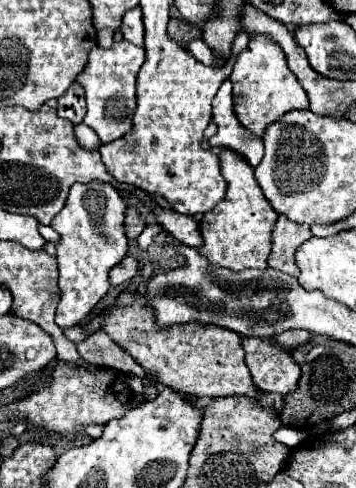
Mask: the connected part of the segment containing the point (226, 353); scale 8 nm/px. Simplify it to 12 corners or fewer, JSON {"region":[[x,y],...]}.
{"region":[[145,297],[113,305],[107,335],[189,397],[257,389],[241,337],[213,325],[157,329]]}

